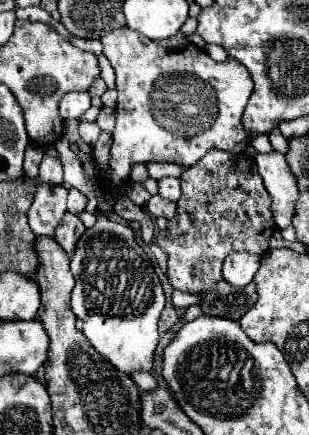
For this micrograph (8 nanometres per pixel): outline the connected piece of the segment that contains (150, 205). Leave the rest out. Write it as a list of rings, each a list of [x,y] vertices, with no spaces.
[[[155,194],[155,196],[151,196],[149,198],[149,202],[147,202],[147,210],[157,218],[157,216],[165,216],[167,220],[171,220],[173,218],[173,214],[175,214],[175,202],[169,202],[169,200],[165,200],[165,198],[161,198],[159,194]]]

